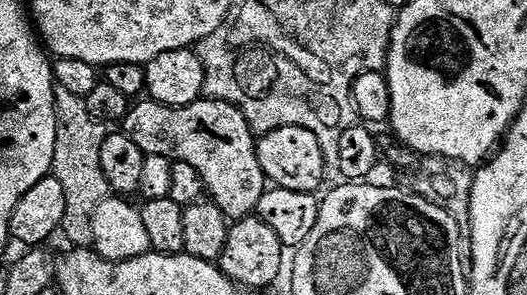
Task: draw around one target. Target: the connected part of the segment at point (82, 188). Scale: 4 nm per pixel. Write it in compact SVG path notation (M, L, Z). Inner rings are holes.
M56 86L55 111L57 112L57 144L53 152L51 169L53 176L61 180L61 188L65 188L65 220L61 227L62 237L71 241L75 248L94 247L93 212L111 194L109 184L105 180L105 172L101 172L101 144L108 136L108 131L93 116L89 116L89 108L85 108L85 98L73 96L73 92Z

